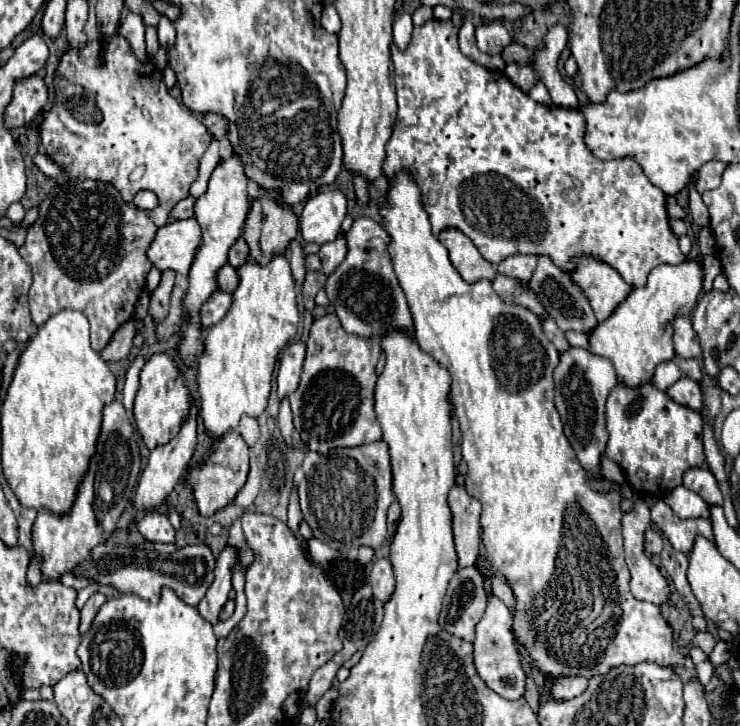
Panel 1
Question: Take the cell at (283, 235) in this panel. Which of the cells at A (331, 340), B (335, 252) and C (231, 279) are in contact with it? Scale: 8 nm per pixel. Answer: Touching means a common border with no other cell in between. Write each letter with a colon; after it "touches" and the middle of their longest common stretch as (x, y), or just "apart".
A: apart
B: apart
C: apart

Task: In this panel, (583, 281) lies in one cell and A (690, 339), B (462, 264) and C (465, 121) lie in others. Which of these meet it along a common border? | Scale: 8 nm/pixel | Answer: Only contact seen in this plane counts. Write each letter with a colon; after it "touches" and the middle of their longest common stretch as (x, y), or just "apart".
A: apart
B: apart
C: touches (601, 261)

